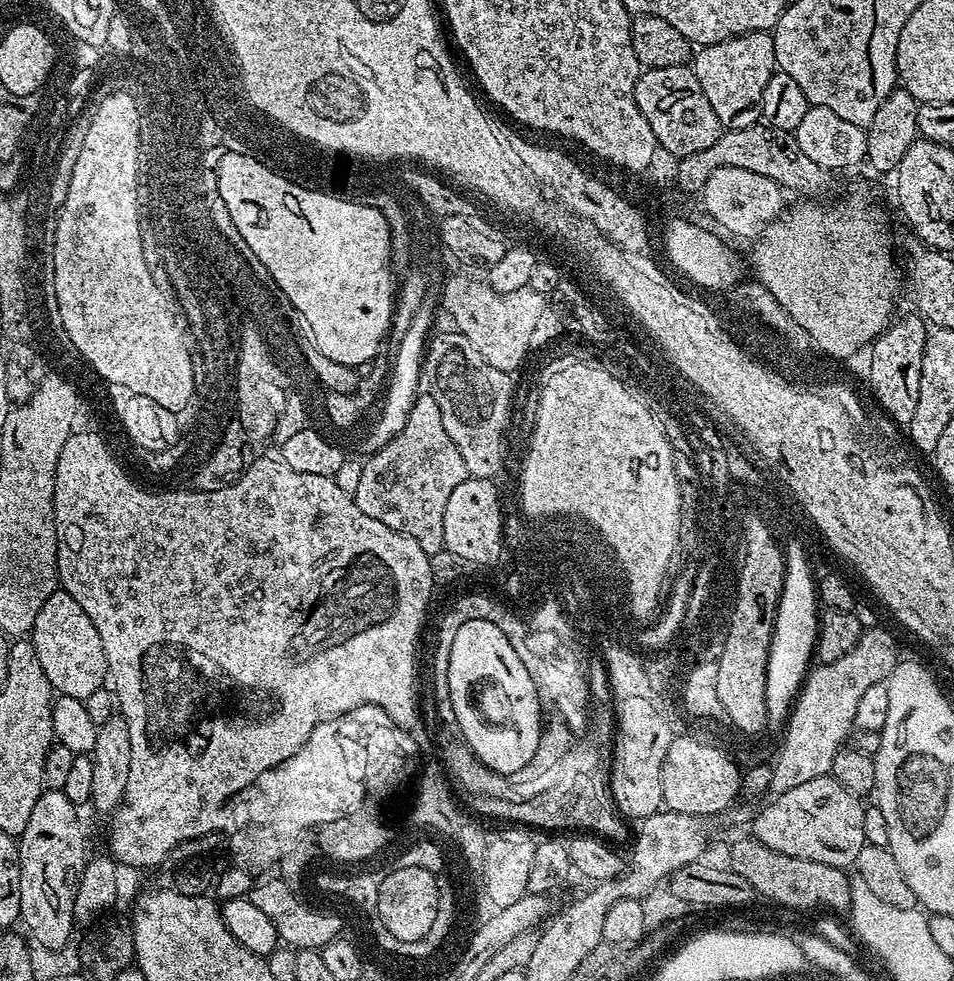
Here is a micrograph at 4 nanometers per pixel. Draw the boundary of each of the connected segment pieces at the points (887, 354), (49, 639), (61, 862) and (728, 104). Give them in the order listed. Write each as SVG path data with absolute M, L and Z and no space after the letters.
M911 315L889 323L888 327L876 337L870 348L872 361L868 364L868 384L872 387L877 402L900 423L900 426L906 426L911 422L914 408L918 407L923 348L930 333L925 321L919 315Z
M57 590L50 593L46 602L38 610L30 639L46 678L59 695L85 700L90 698L90 694L94 694L94 690L105 687L109 670L108 659L102 650L102 638L98 634L98 630L94 630L94 622L90 622L90 618L86 618L86 610L82 610L82 606L78 606L78 602L74 602L74 598L70 598L68 592Z
M60 790L41 791L34 810L30 813L30 822L26 830L18 837L20 854L20 920L32 931L37 945L50 949L62 949L69 943L72 928L76 924L74 898L76 886L80 883L80 873L84 871L84 836L80 833L80 824L76 821L78 808L71 804Z
M771 31L747 32L717 44L705 44L695 53L694 71L702 94L706 94L721 129L742 130L760 120L762 94L766 82L778 71L776 37Z

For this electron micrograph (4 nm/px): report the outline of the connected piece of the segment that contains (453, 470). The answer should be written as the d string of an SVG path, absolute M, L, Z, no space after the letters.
M420 390L416 393L415 404L409 410L406 424L384 448L371 453L364 460L362 482L358 482L355 494L356 505L362 514L370 514L382 526L394 530L403 536L409 536L424 553L430 557L445 551L446 542L446 506L450 502L450 494L462 482L469 479L466 461L462 458L462 450L454 444L454 438L446 432L442 422L442 410L438 410L438 402L432 397L431 391Z

